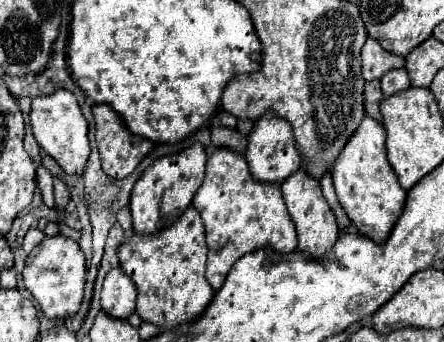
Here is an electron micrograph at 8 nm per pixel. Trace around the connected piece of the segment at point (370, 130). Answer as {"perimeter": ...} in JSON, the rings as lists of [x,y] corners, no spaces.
{"perimeter":[[[365,116],[361,120],[351,140],[347,140],[347,144],[343,146],[343,152],[339,152],[331,176],[337,200],[353,226],[375,242],[383,242],[403,210],[407,190],[401,188],[391,164],[387,162],[385,130],[377,120],[373,120],[371,116]]]}

